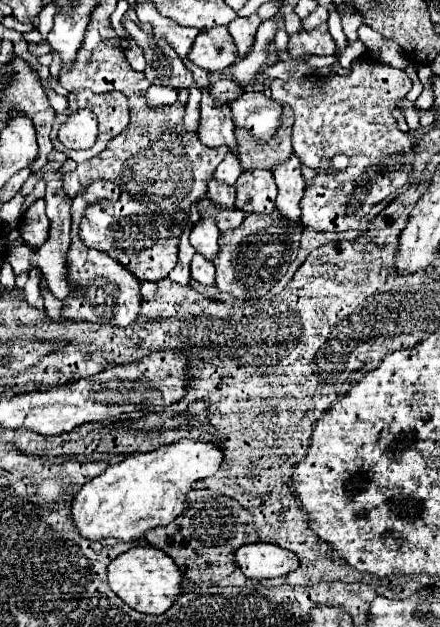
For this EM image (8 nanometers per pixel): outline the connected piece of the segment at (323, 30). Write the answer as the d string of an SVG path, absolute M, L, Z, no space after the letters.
M320 25L314 31L302 31L298 35L292 35L288 41L288 51L292 57L302 55L334 55L336 45L328 33L328 25Z

